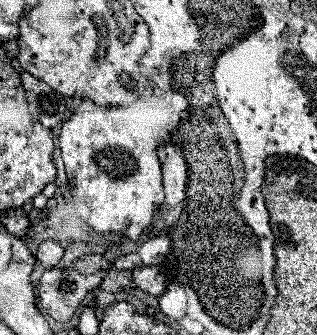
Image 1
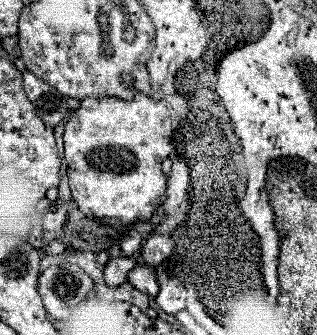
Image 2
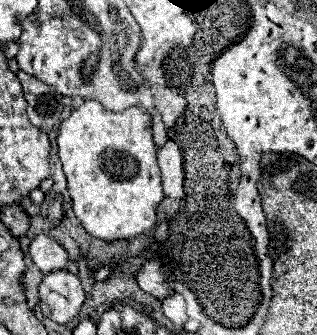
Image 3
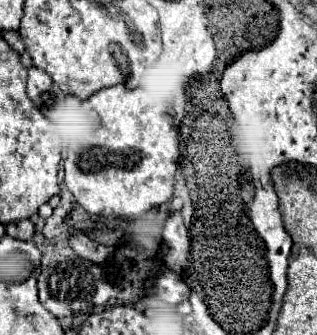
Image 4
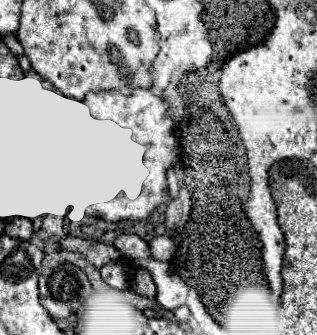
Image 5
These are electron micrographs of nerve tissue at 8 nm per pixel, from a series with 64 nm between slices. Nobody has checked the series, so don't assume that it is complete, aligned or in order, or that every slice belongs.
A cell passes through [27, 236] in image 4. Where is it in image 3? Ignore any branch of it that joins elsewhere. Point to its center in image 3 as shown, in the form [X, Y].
[14, 217]

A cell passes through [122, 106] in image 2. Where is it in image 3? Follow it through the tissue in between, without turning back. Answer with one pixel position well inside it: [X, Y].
[110, 157]

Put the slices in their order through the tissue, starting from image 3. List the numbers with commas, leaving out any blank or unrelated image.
3, 1, 2, 5, 4

